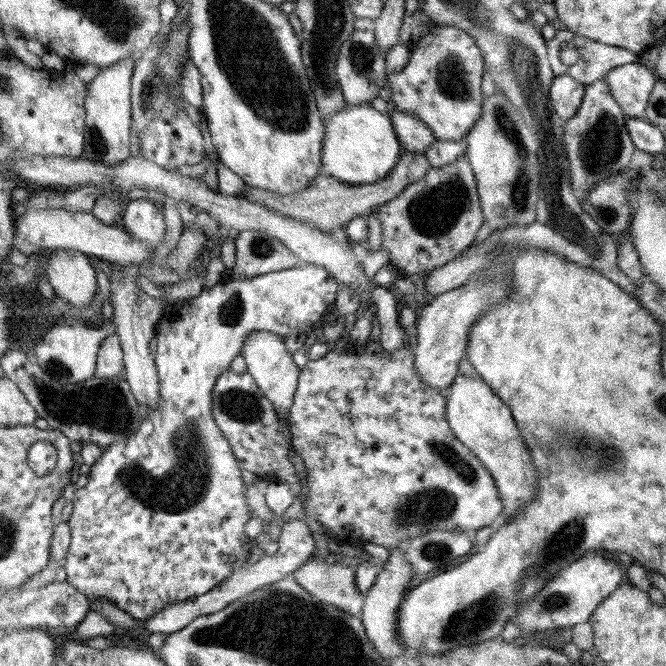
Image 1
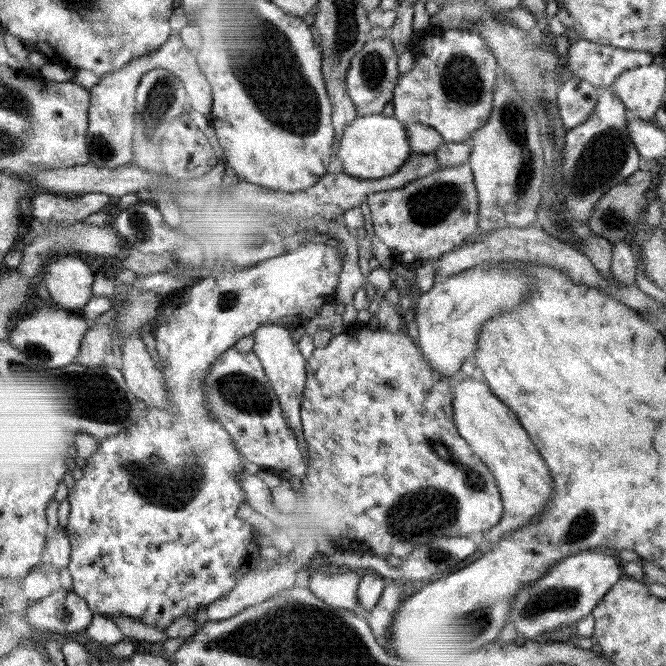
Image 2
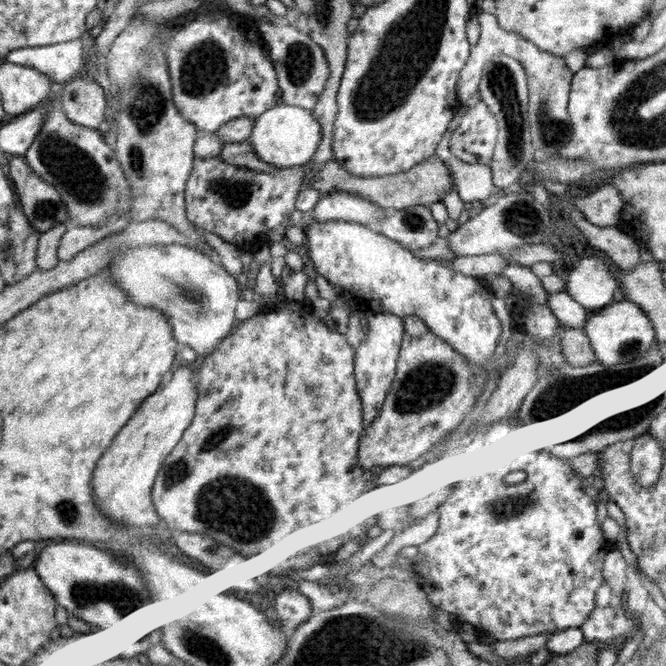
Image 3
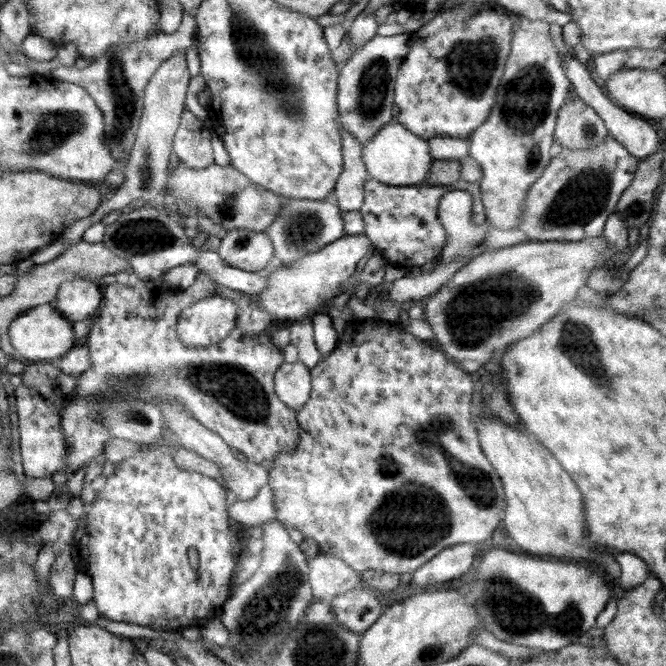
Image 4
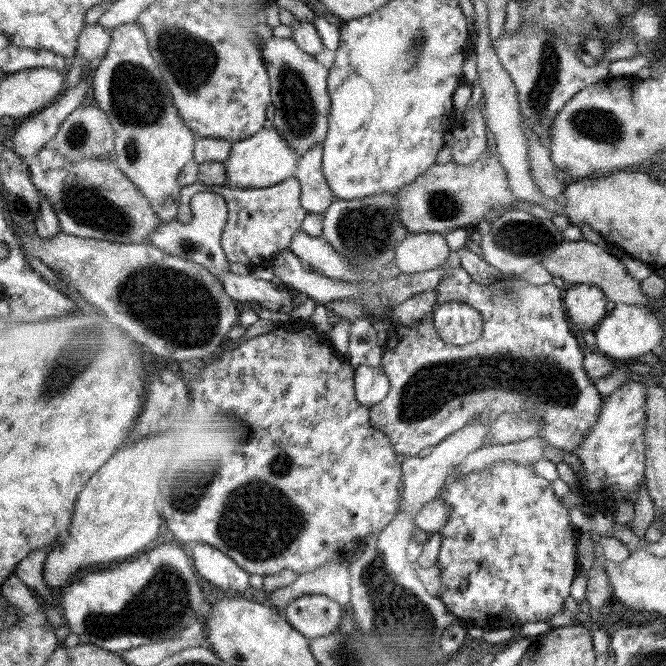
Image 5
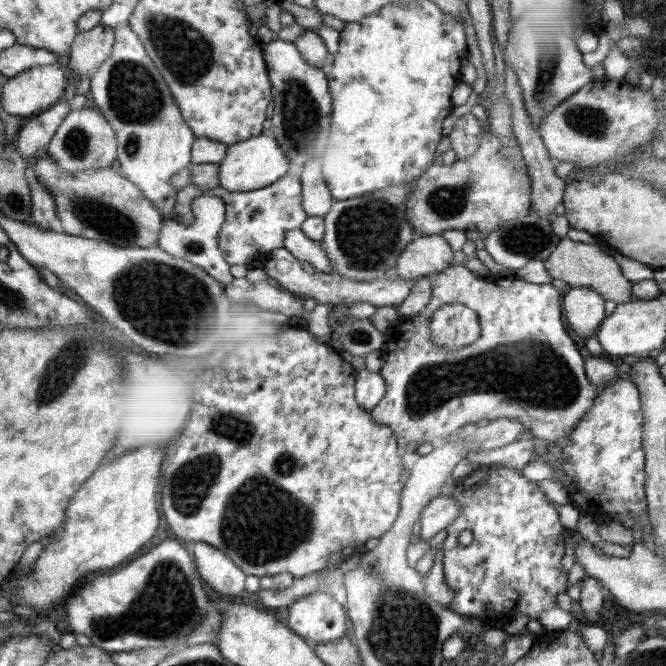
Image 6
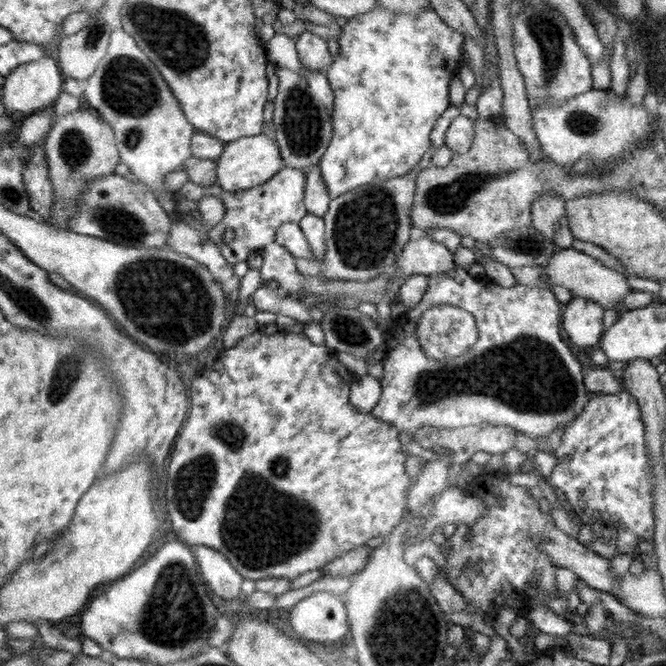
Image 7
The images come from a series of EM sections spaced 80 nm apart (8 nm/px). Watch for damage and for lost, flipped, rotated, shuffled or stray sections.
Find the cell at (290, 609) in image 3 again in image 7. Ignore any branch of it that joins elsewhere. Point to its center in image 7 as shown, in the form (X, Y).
(320, 618)

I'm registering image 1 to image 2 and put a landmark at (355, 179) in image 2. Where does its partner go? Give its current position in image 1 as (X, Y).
(355, 187)

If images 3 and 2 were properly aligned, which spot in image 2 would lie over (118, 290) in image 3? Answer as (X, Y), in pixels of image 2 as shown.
(545, 301)

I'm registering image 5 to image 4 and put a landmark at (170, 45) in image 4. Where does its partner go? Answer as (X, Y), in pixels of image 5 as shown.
(495, 45)

